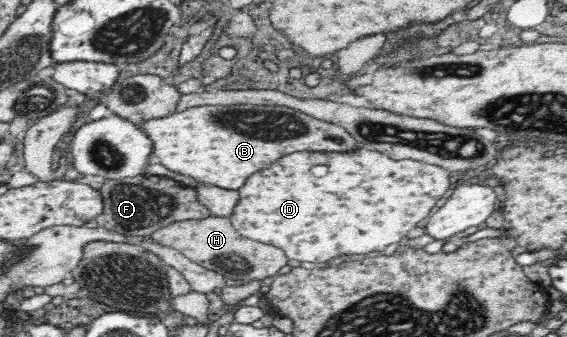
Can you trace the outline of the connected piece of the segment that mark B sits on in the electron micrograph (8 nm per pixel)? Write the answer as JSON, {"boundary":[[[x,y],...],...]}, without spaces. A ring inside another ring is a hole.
{"boundary":[[[254,103],[194,106],[164,118],[136,122],[152,141],[151,156],[166,170],[204,185],[238,190],[248,176],[282,155],[298,151],[352,150],[358,147],[349,129],[294,112],[286,106]]]}

